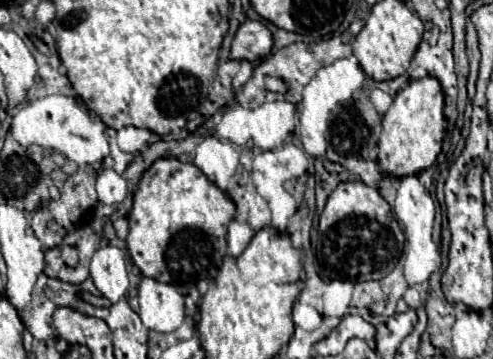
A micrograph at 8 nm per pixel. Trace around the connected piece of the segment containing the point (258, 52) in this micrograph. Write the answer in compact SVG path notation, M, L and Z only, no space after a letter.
M247 19L241 23L233 37L231 45L231 59L245 59L245 61L259 61L269 55L273 49L273 35L261 21Z

